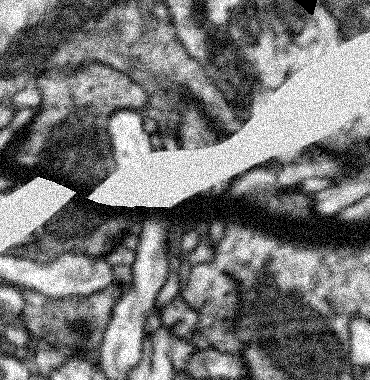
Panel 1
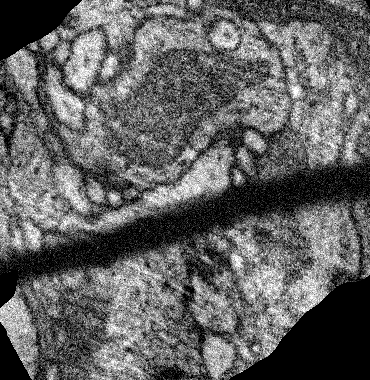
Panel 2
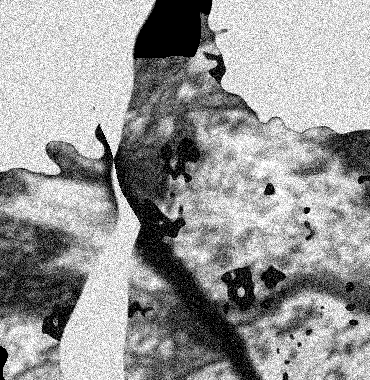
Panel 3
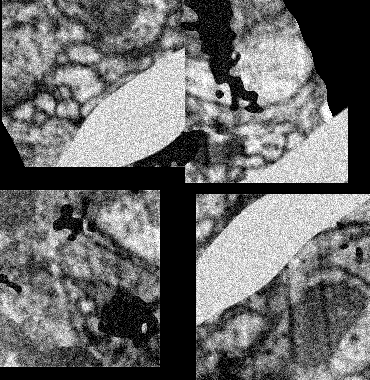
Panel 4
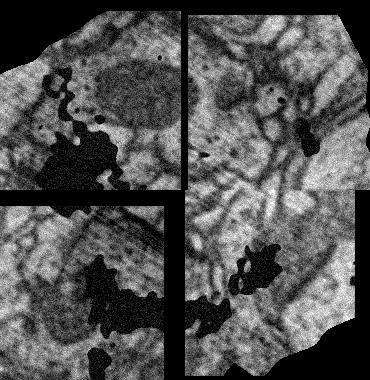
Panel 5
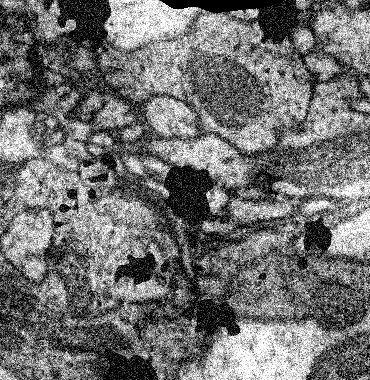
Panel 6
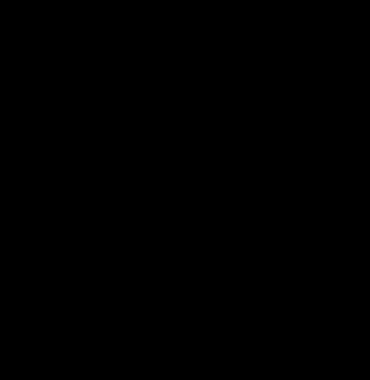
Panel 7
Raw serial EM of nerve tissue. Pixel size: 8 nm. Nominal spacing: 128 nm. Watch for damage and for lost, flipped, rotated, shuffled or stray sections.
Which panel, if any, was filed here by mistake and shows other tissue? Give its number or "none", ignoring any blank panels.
3

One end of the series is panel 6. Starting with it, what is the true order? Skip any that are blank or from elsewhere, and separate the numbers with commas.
6, 5, 4, 2, 1

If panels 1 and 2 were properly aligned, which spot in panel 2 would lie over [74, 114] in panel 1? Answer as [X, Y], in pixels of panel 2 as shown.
[229, 68]

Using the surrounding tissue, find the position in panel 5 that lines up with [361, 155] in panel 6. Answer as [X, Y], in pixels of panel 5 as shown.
[299, 74]

